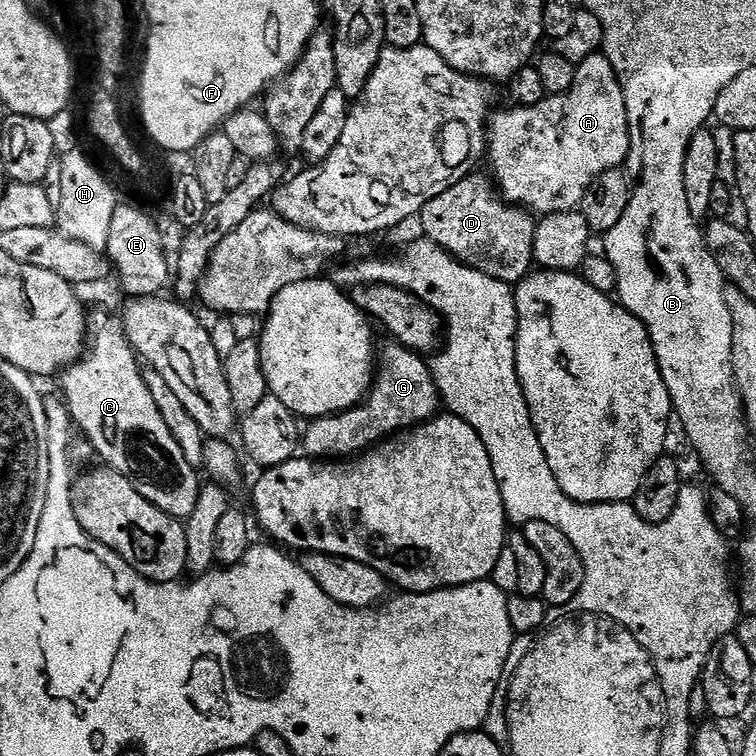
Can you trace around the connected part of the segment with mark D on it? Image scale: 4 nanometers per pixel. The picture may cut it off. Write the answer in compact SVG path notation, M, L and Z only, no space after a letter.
M465 176L438 194L438 198L426 202L418 223L424 227L423 235L427 239L445 248L461 264L469 264L482 274L490 274L490 278L515 286L533 271L538 220L527 208L509 204L494 187L493 181L485 176Z

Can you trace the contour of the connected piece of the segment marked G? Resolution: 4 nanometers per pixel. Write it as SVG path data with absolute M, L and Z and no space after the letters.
M388 342L379 353L372 388L364 401L348 412L311 421L303 429L302 448L308 451L305 453L309 457L324 462L333 458L356 458L377 444L433 419L441 408L440 391L436 388L429 361L421 353L413 352L403 344Z

